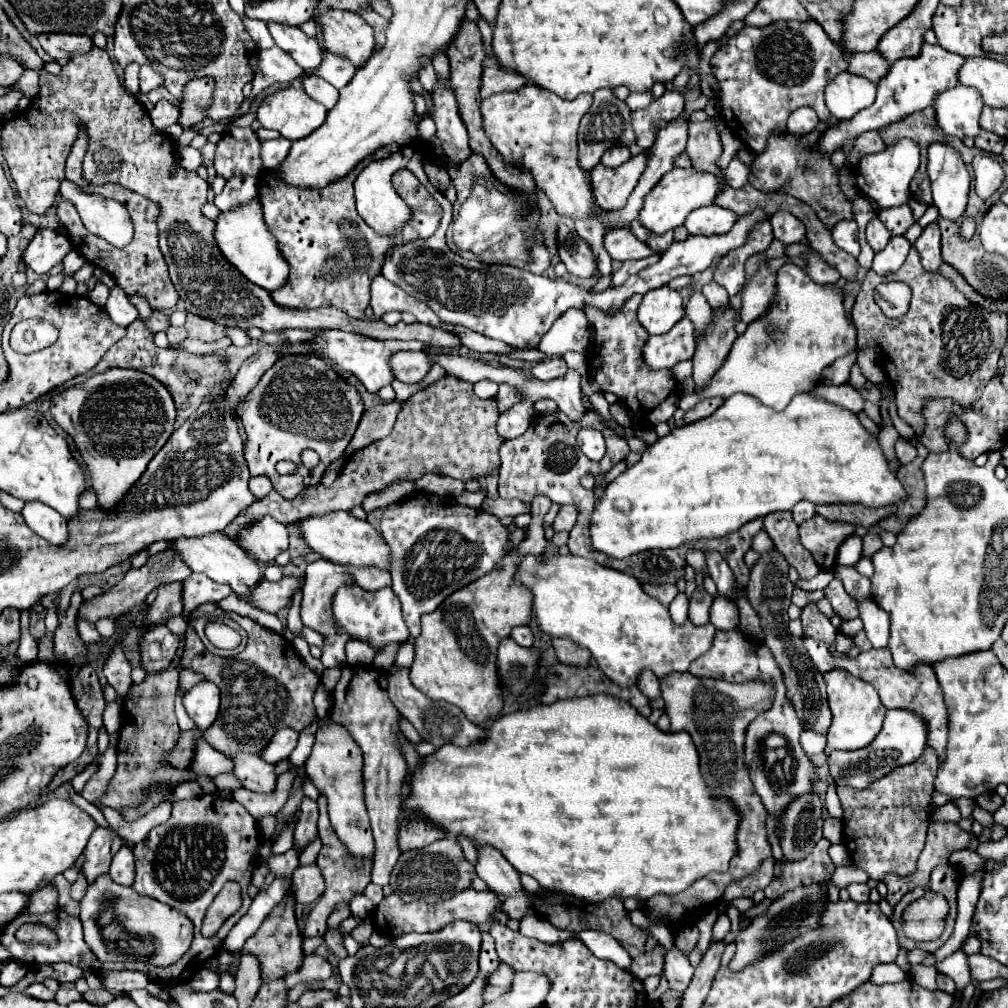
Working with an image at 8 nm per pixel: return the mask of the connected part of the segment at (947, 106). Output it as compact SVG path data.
M956 85L940 91L934 99L936 125L952 137L974 137L978 135L978 119L982 111L980 93L974 87Z

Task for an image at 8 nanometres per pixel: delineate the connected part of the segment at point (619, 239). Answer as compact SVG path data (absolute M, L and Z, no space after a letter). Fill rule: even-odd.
M612 229L612 231L608 231L604 235L604 249L616 261L644 259L644 257L654 253L646 243L638 241L630 231L624 231L624 229Z

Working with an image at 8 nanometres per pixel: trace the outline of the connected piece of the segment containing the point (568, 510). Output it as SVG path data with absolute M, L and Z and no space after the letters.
M568 505L560 507L560 511L554 519L554 525L552 525L554 531L570 531L576 523L576 513L578 513L576 507L568 507Z

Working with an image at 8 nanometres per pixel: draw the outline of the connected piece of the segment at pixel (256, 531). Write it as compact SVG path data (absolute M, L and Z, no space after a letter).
M270 515L244 525L234 541L258 563L272 563L282 551L288 549L288 529L284 523Z

